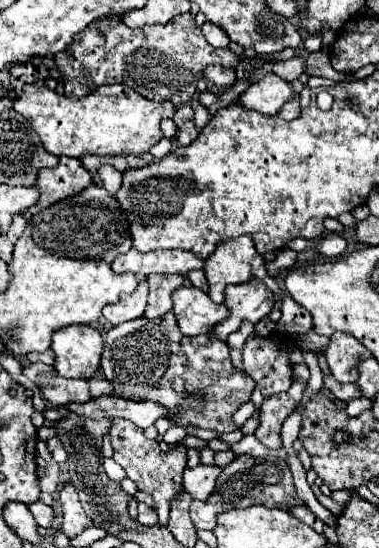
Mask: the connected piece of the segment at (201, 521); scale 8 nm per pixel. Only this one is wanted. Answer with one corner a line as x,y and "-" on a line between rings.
237,455
233,463
223,467
223,473
217,479
215,493
209,501
193,501
191,503
191,519
197,529
215,529
217,515
229,509
245,509
251,505
265,505
289,511
295,505
303,505
303,499
295,493
293,477
287,467
287,463
279,457
267,457
267,459
253,459
247,455

